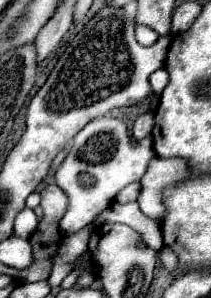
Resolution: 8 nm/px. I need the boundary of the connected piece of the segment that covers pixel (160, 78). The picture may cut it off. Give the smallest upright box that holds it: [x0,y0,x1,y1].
[151,68,169,92]

